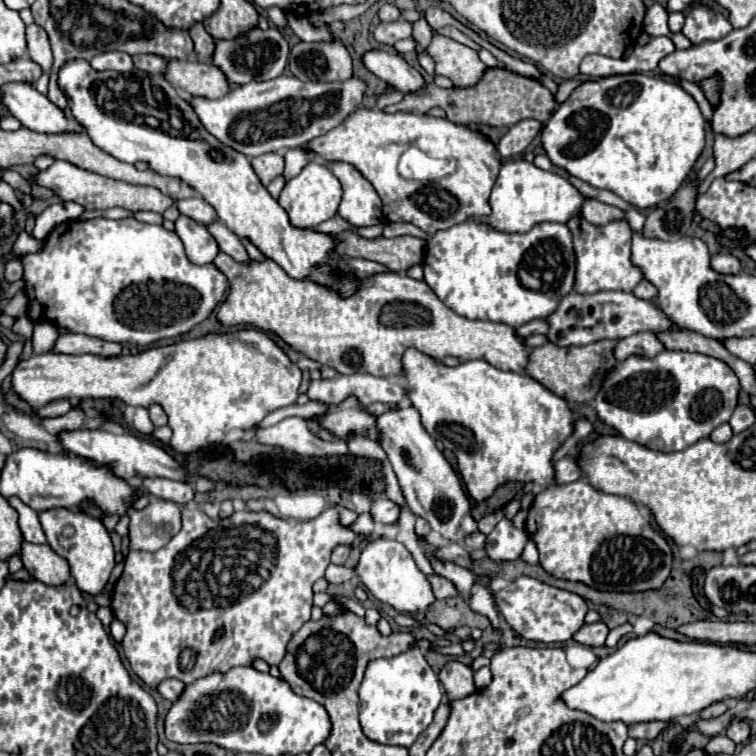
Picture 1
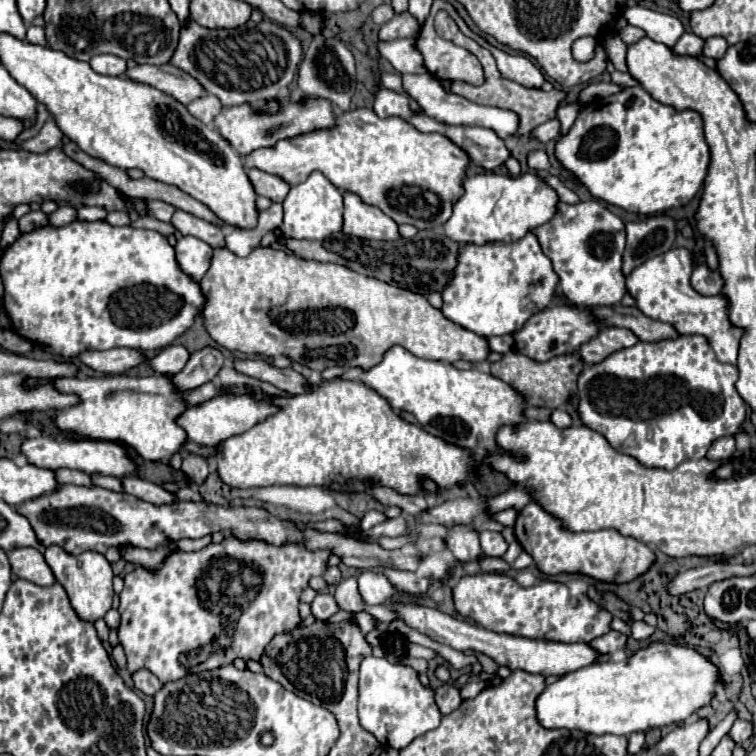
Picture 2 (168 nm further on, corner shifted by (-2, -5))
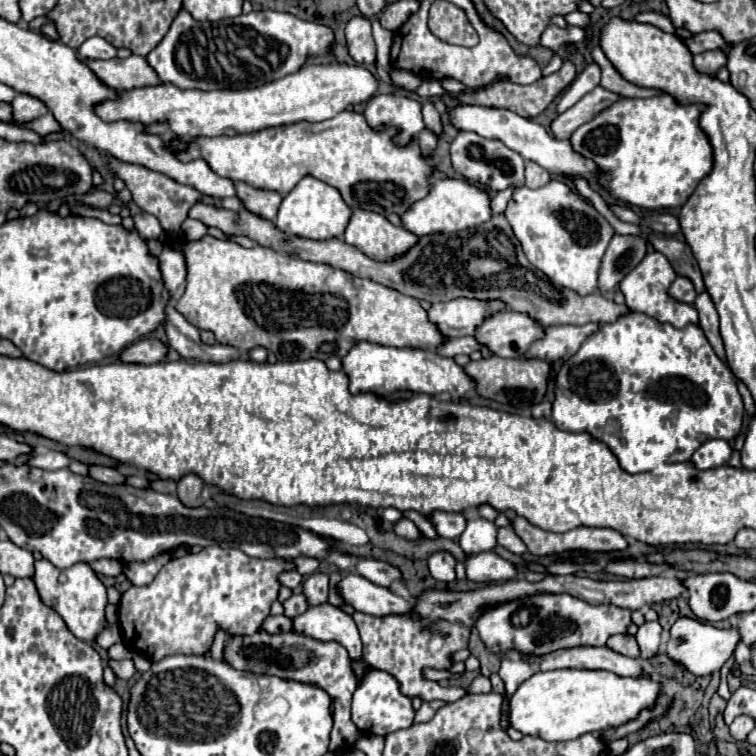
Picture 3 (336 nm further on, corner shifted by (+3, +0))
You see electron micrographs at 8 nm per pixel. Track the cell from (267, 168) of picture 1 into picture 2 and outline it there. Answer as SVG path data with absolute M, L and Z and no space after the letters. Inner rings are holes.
M256 168L248 170L248 178L250 178L252 186L254 186L254 192L260 194L260 196L270 198L272 202L284 202L286 194L290 190L290 186L284 180L280 180L278 176L266 174L266 172L256 170Z

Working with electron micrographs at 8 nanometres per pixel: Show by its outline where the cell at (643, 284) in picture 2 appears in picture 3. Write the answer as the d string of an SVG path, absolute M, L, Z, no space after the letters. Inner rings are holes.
M653 251L649 253L623 281L621 281L621 293L625 295L625 305L629 307L631 313L643 313L651 319L655 319L661 325L671 325L675 329L683 329L685 325L693 323L699 325L699 313L695 309L695 305L677 301L675 297L669 295L669 287L671 283L677 279L677 273L673 271L669 259L659 253Z

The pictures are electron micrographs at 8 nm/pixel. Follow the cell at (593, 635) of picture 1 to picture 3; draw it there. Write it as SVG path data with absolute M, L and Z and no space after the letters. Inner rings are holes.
M619 633L619 635L611 635L607 639L607 647L621 653L621 655L627 655L627 657L637 657L639 655L639 647L637 647L637 641L633 635L627 635L627 633Z

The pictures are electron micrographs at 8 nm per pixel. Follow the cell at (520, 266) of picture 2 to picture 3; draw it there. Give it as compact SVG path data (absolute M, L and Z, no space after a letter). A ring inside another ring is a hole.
M457 297L447 303L437 303L429 309L429 319L437 323L447 337L475 335L477 327L493 313L505 311L507 303L501 299L467 299Z

